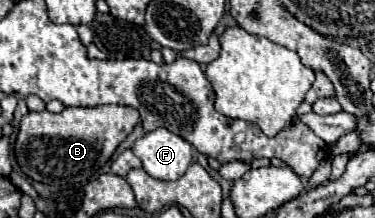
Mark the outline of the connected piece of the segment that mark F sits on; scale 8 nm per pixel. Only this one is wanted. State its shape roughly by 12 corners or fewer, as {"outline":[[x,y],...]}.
{"outline":[[167,128],[131,150],[157,180],[181,178],[193,146]]}

